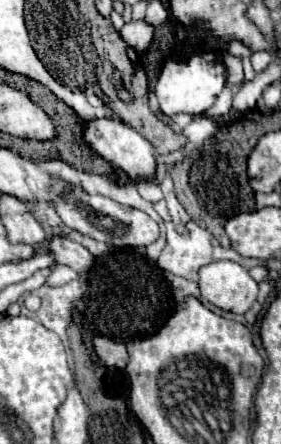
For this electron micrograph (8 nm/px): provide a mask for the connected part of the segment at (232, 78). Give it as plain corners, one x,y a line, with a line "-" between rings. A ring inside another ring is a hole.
225,54
225,68
227,68
227,82
243,82
243,66
240,58

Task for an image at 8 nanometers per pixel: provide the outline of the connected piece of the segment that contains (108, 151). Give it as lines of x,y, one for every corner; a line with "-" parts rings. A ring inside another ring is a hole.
93,120
85,128
85,140
87,144
101,154
107,162
113,166
121,168
125,174
129,174
131,180
153,180
155,170
157,170
157,158
155,158
155,148
149,140
145,140
139,132
135,132
131,126
115,120

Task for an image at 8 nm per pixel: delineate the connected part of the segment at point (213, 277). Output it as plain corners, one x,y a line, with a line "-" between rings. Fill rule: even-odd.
211,262
199,270
201,296
211,304
245,314
257,300
259,286
249,270
235,262

